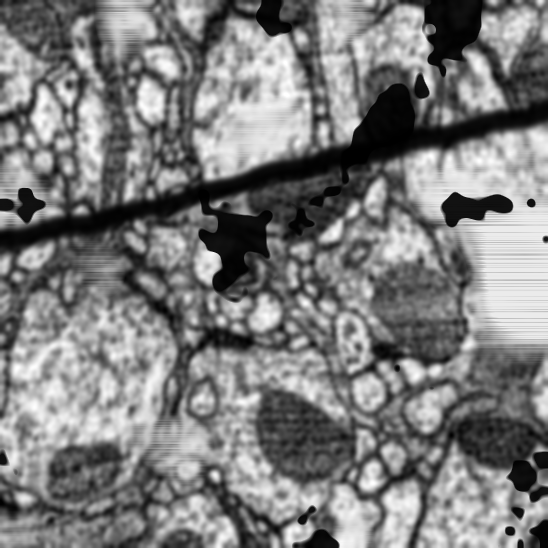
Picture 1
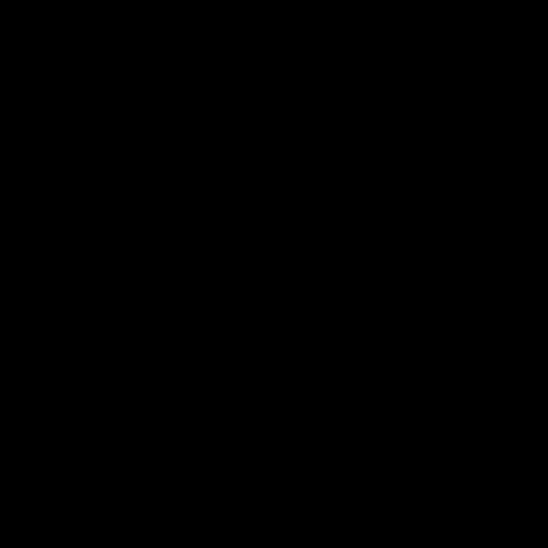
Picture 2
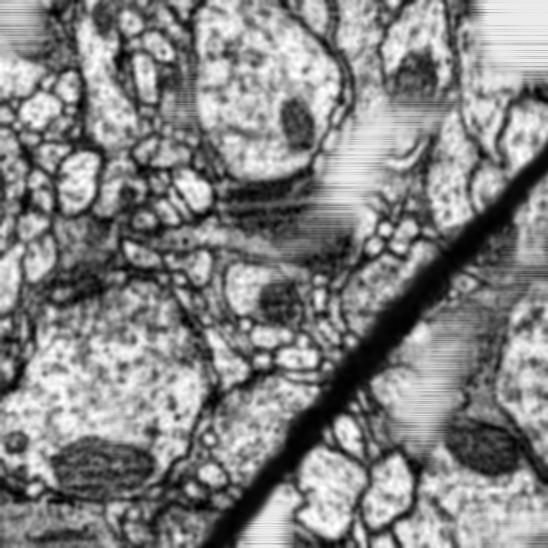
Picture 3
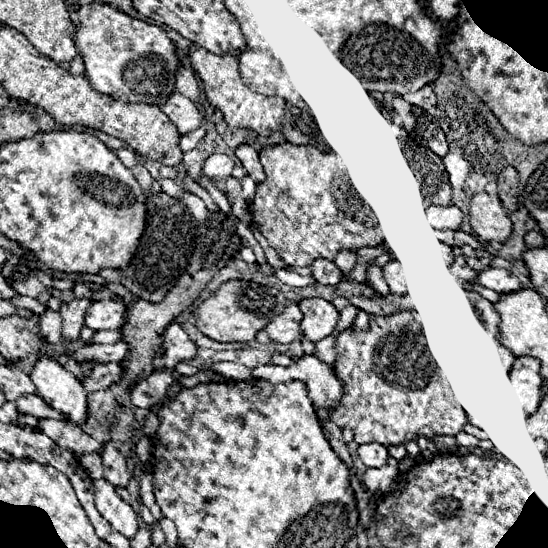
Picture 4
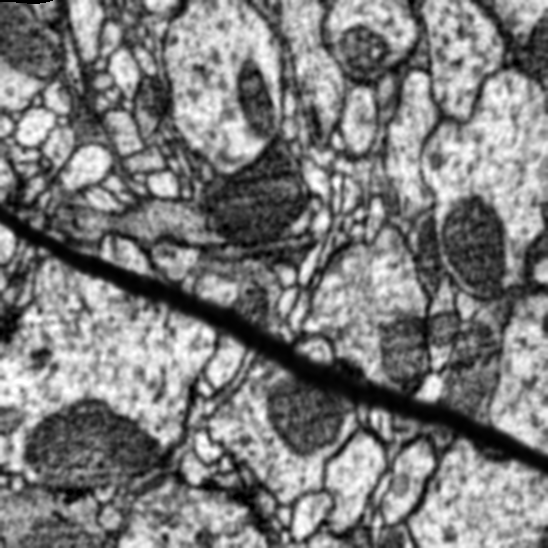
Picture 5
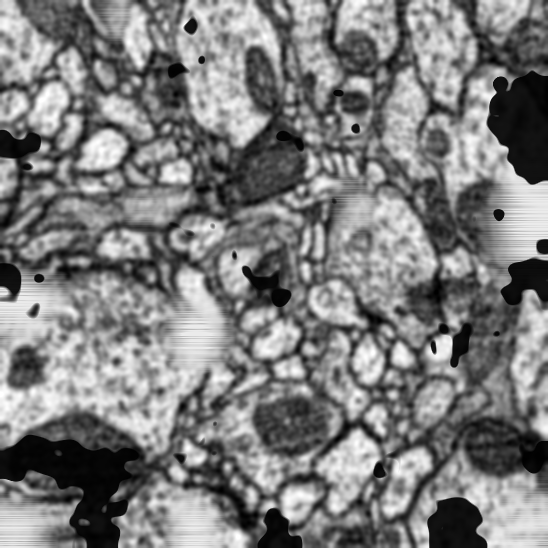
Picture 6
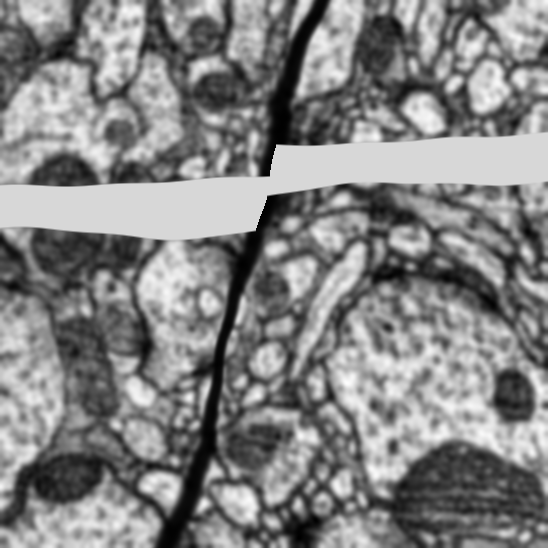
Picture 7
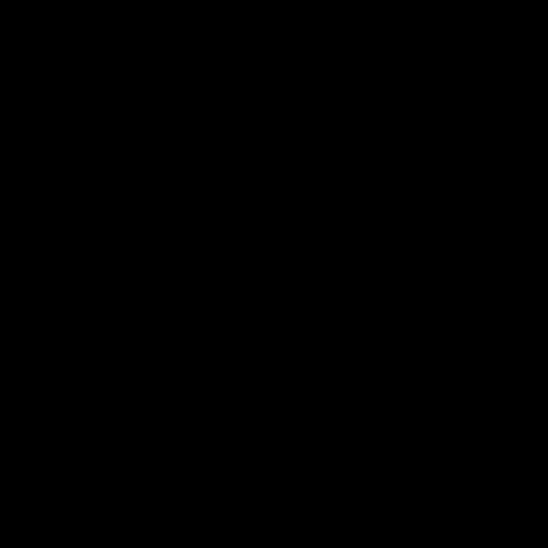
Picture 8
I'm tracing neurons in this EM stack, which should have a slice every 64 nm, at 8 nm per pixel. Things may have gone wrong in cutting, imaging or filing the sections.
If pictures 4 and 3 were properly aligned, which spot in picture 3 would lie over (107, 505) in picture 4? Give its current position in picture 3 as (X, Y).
(3, 267)

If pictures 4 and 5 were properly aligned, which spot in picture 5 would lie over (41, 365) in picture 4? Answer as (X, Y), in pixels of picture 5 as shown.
(90, 157)

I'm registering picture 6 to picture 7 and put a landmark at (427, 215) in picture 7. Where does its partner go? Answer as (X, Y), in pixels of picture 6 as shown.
(105, 206)

